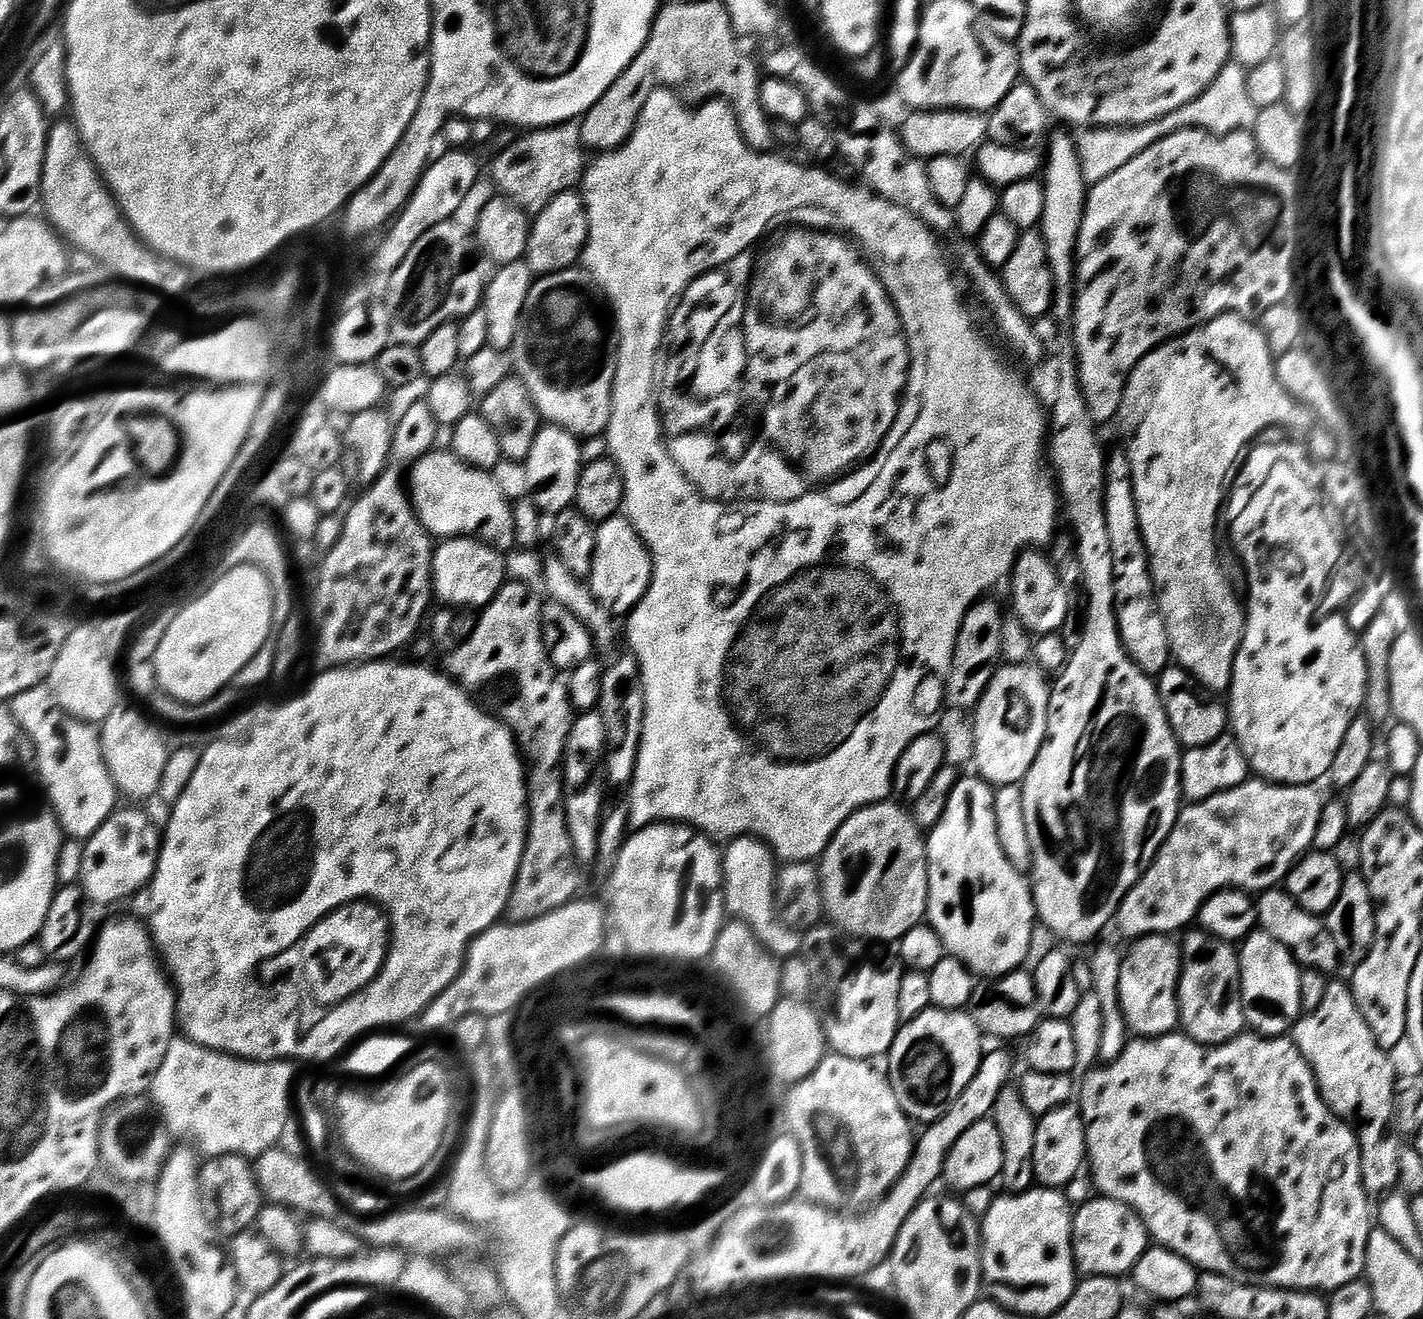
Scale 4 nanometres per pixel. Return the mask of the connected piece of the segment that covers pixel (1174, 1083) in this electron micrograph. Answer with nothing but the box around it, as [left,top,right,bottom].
[1078,1034,1374,1294]

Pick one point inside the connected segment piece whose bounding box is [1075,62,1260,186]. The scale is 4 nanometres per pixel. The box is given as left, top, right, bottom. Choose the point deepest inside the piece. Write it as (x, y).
(1225, 106)

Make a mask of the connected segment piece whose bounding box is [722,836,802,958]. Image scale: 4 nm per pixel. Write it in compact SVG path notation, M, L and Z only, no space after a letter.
M737 836L727 841L722 852L724 873L724 907L729 917L746 923L760 940L765 951L776 958L801 955L801 933L780 917L776 907L776 886L778 883L777 857L763 840L755 836Z

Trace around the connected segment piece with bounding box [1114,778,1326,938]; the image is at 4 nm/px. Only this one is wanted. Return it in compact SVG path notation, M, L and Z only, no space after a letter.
M1252 778L1237 788L1181 807L1180 816L1174 822L1174 830L1170 830L1166 842L1152 860L1152 865L1120 903L1115 927L1120 927L1121 934L1131 938L1176 934L1172 932L1179 928L1187 929L1187 924L1199 917L1201 906L1215 892L1239 890L1259 894L1283 885L1287 881L1288 871L1316 843L1326 803L1318 789L1311 784L1274 784Z

